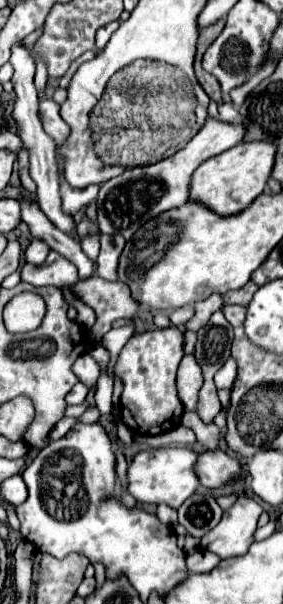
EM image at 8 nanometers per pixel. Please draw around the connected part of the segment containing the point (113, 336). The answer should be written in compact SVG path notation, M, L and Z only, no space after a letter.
M121 326L121 328L111 328L111 330L103 336L101 344L109 350L110 354L110 361L107 366L107 372L110 376L114 376L113 369L121 352L121 348L127 344L127 340L129 340L131 334L133 334L133 330L135 330L133 326Z

